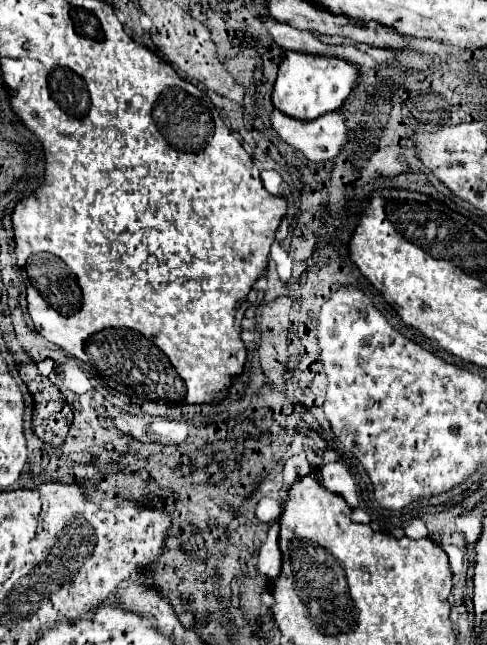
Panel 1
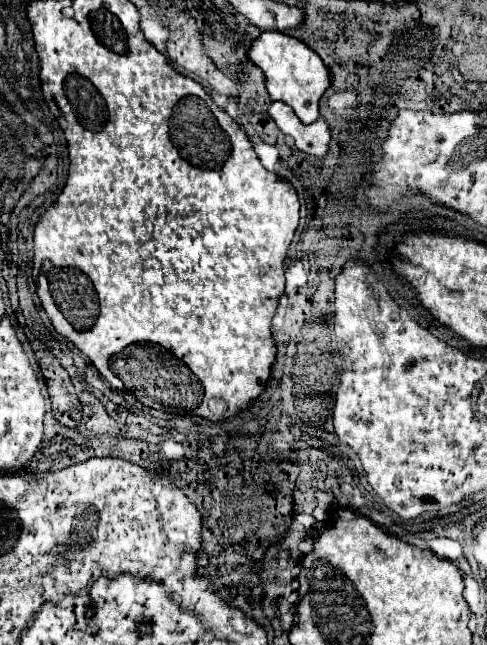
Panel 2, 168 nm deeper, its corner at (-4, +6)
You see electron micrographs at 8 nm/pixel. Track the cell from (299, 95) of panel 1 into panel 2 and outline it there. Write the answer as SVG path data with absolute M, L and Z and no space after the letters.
M267 30L251 42L247 58L263 70L271 100L279 100L291 106L303 124L311 124L319 118L319 98L331 86L331 76L315 52L283 32Z

